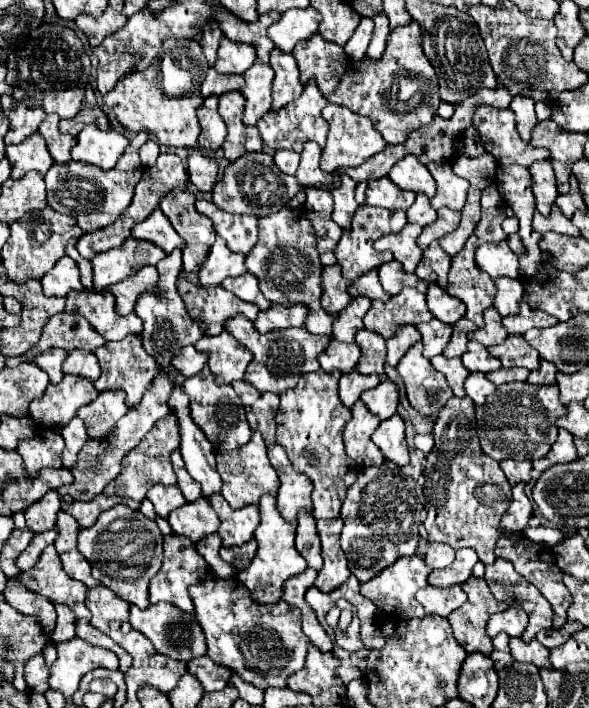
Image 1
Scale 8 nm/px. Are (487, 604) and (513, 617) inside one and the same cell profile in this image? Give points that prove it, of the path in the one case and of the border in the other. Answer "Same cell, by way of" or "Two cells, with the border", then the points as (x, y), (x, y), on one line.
Two cells, with the border (492, 638), (490, 638), (486, 632), (486, 626), (489, 622), (489, 619), (494, 614), (499, 614), (500, 612), (506, 611), (508, 607)

